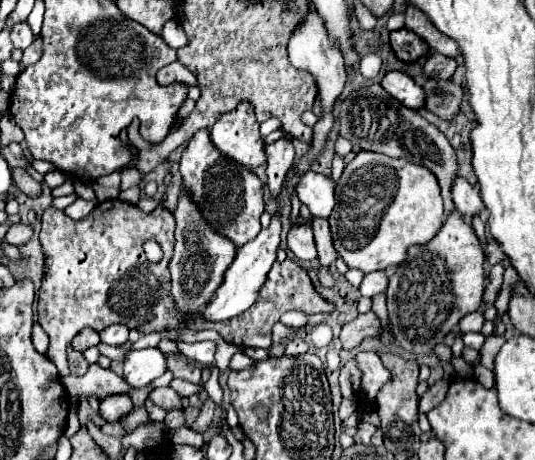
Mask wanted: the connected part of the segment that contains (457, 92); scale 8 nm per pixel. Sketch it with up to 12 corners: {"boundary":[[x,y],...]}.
{"boundary":[[427,80],[427,110],[451,120],[463,88],[453,80]]}

